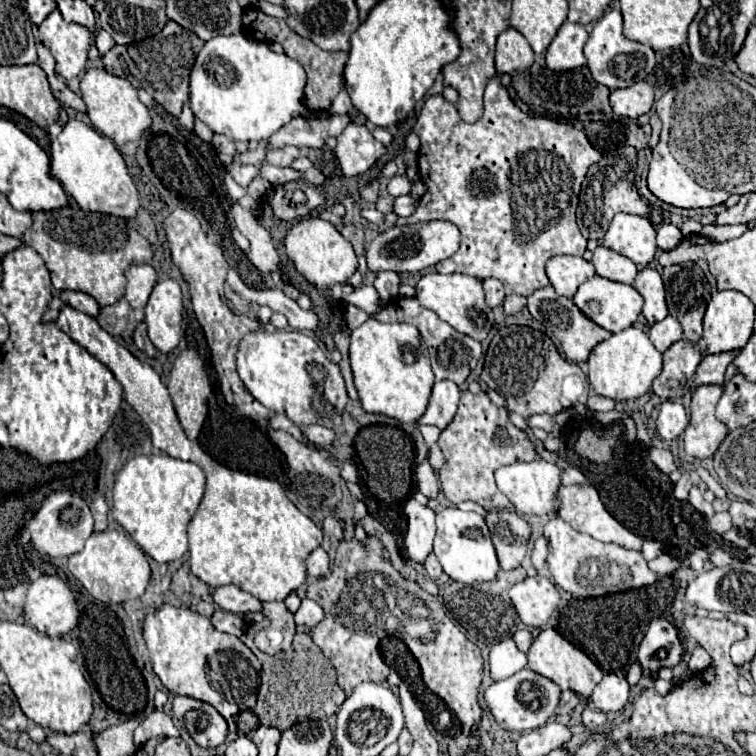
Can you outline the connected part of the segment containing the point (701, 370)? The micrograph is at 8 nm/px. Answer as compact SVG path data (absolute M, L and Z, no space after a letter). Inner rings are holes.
M737 350L731 352L721 352L721 354L707 354L705 360L699 364L693 380L693 388L703 386L703 384L717 384L723 386L725 382L725 368L733 362L737 356Z

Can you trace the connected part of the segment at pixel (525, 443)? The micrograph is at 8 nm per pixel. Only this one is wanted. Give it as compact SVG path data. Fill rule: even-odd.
M467 390L461 392L459 410L453 422L439 436L439 448L445 456L445 464L439 470L445 498L453 504L473 500L487 510L501 510L509 506L509 500L499 492L495 484L495 468L515 462L531 462L539 458L527 434L513 426L513 422L509 420L509 412L505 408L495 406L485 392L471 394Z

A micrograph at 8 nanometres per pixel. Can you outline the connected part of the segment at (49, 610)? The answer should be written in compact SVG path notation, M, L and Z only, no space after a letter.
M39 576L31 582L23 610L31 626L51 638L69 634L79 624L73 592L59 576Z

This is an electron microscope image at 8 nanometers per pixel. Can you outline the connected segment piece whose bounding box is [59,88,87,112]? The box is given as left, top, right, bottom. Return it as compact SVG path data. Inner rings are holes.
M69 88L67 90L63 90L61 94L59 94L59 100L65 104L65 108L71 108L71 110L77 110L77 112L87 112L87 106L85 106L85 102L75 94L75 92L71 92Z

